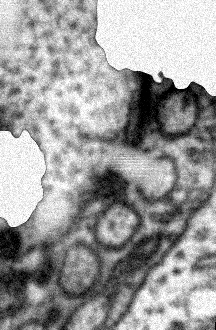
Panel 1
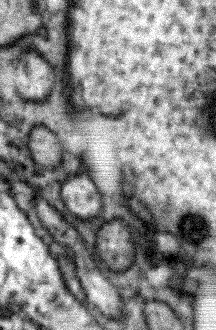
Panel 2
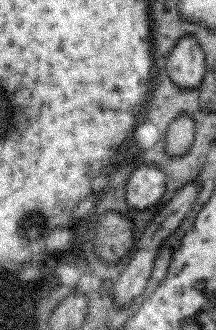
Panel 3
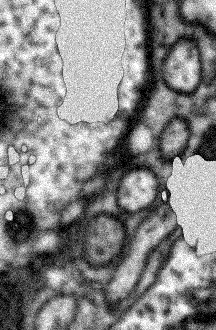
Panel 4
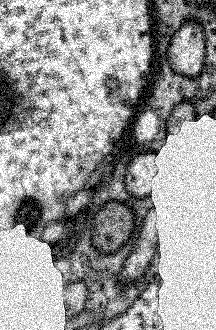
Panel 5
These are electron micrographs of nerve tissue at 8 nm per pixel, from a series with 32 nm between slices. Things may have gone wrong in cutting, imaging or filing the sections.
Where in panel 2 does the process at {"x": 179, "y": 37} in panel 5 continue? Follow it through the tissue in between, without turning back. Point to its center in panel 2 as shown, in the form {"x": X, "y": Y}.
{"x": 33, "y": 77}

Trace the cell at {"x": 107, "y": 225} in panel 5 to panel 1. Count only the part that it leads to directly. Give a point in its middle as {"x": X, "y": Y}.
{"x": 82, "y": 267}

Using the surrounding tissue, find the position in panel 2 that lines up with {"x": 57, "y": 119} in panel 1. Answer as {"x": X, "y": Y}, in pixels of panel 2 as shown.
{"x": 152, "y": 100}

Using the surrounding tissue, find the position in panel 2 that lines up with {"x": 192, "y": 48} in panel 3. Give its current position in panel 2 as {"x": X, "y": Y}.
{"x": 27, "y": 56}

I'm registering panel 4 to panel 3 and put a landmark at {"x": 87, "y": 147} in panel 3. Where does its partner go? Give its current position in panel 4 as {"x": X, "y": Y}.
{"x": 79, "y": 151}

